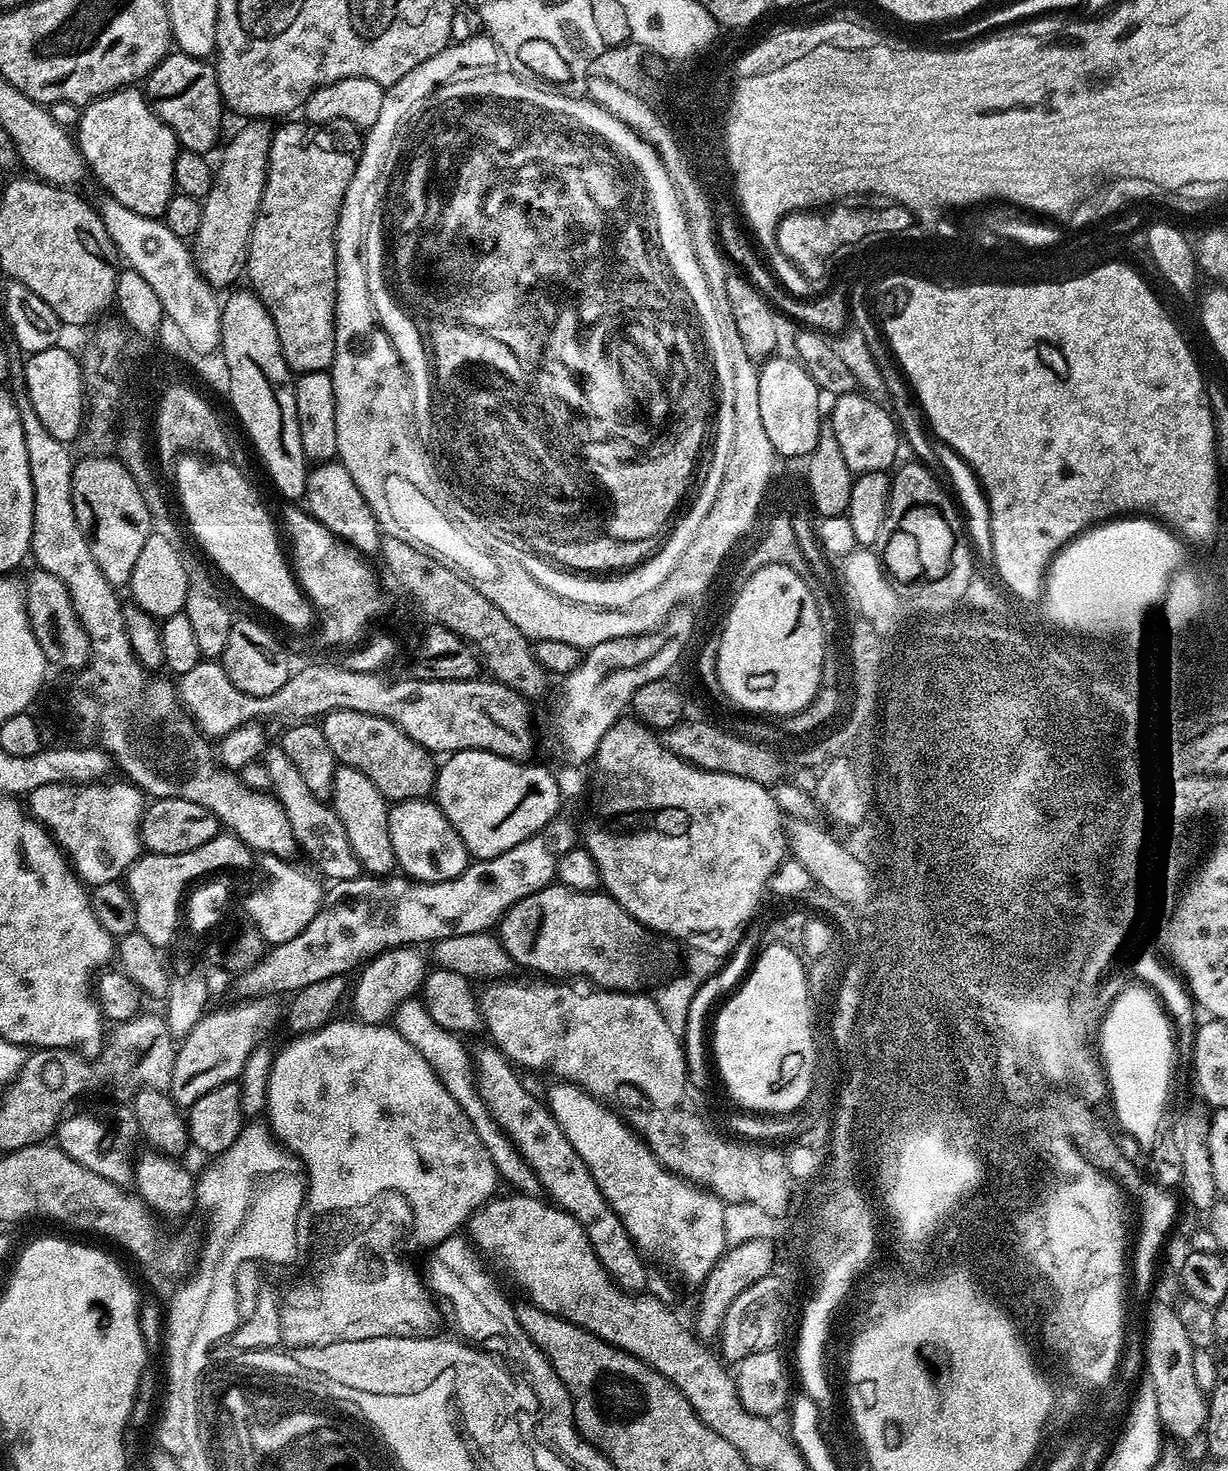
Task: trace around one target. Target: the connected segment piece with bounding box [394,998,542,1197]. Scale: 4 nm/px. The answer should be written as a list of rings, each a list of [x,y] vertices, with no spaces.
[[[420,998],[410,999],[402,1006],[398,1006],[394,1017],[394,1027],[398,1034],[402,1034],[402,1038],[406,1038],[406,1042],[410,1042],[410,1046],[414,1046],[414,1050],[418,1050],[418,1054],[422,1054],[422,1058],[426,1058],[426,1062],[430,1062],[430,1070],[434,1070],[438,1082],[442,1082],[442,1086],[446,1086],[450,1098],[454,1098],[454,1102],[458,1102],[458,1106],[474,1126],[478,1138],[482,1138],[482,1146],[486,1146],[486,1150],[494,1162],[497,1177],[503,1183],[505,1180],[512,1187],[509,1189],[515,1190],[517,1193],[539,1197],[542,1189],[534,1170],[530,1170],[527,1162],[520,1157],[520,1151],[508,1141],[508,1136],[496,1125],[476,1090],[474,1060],[470,1052],[464,1049],[464,1044],[460,1041],[463,1039],[457,1033],[438,1026],[438,1022],[434,1022],[434,1018],[430,1018],[423,999]]]

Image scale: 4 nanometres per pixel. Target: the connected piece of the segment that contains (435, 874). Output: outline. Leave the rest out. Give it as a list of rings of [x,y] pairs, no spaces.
[[[431,799],[401,800],[388,810],[390,846],[394,846],[396,863],[405,877],[421,884],[446,882],[458,878],[468,869],[470,857],[458,830]]]

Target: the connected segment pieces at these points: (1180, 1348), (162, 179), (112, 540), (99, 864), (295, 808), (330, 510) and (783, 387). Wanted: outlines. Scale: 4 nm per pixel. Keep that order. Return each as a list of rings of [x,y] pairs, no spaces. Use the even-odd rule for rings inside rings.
[[[1156,1304],[1146,1312],[1146,1335],[1144,1338],[1144,1366],[1146,1376],[1157,1395],[1160,1426],[1176,1440],[1192,1440],[1205,1431],[1208,1423],[1208,1400],[1199,1388],[1194,1376],[1194,1356],[1197,1349],[1190,1342],[1178,1318],[1176,1308],[1168,1304]]]
[[[125,86],[99,100],[93,100],[81,111],[80,122],[74,132],[74,139],[80,146],[80,153],[88,163],[89,171],[96,176],[107,195],[117,200],[135,214],[163,217],[166,206],[174,194],[173,174],[178,153],[176,135],[156,116],[145,93],[136,86]]]
[[[85,455],[72,465],[72,501],[78,526],[88,539],[90,554],[94,554],[98,570],[102,570],[106,582],[110,582],[113,588],[123,589],[134,574],[134,562],[138,562],[146,538],[154,532],[154,523],[138,483],[120,460]]]
[[[131,782],[112,783],[51,784],[26,797],[31,818],[47,831],[70,861],[71,871],[88,886],[119,881],[142,855],[140,820],[146,807],[145,793]]]
[[[268,746],[263,750],[262,763],[266,768],[266,774],[270,774],[271,795],[275,796],[276,801],[286,810],[286,818],[290,818],[290,830],[296,839],[299,851],[301,853],[304,851],[320,867],[319,875],[329,876],[329,881],[332,882],[349,880],[361,875],[362,869],[350,846],[350,838],[346,838],[346,826],[342,826],[338,814],[331,806],[319,800],[314,794],[310,794],[294,762],[286,758],[286,754],[279,746],[272,748]]]
[[[329,462],[315,465],[309,471],[308,481],[304,483],[303,499],[308,500],[306,508],[314,519],[322,522],[322,526],[334,530],[334,534],[342,537],[345,544],[352,544],[358,551],[365,554],[380,552],[382,541],[380,523],[376,520],[370,502],[366,502],[366,498],[362,498],[362,490],[358,490],[358,486],[354,486],[354,478],[350,478],[350,470],[346,470],[344,464]]]
[[[773,354],[758,368],[758,406],[762,426],[776,454],[785,458],[806,458],[820,437],[820,398],[822,391],[798,359],[788,354]]]

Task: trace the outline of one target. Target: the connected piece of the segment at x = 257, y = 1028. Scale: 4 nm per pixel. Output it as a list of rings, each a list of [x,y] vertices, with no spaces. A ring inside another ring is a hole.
[[[251,997],[205,1013],[176,1049],[169,1091],[178,1109],[191,1108],[202,1094],[210,1094],[210,1090],[239,1077],[251,1052],[275,1028],[280,1018],[280,1008],[276,1003],[273,997]]]

